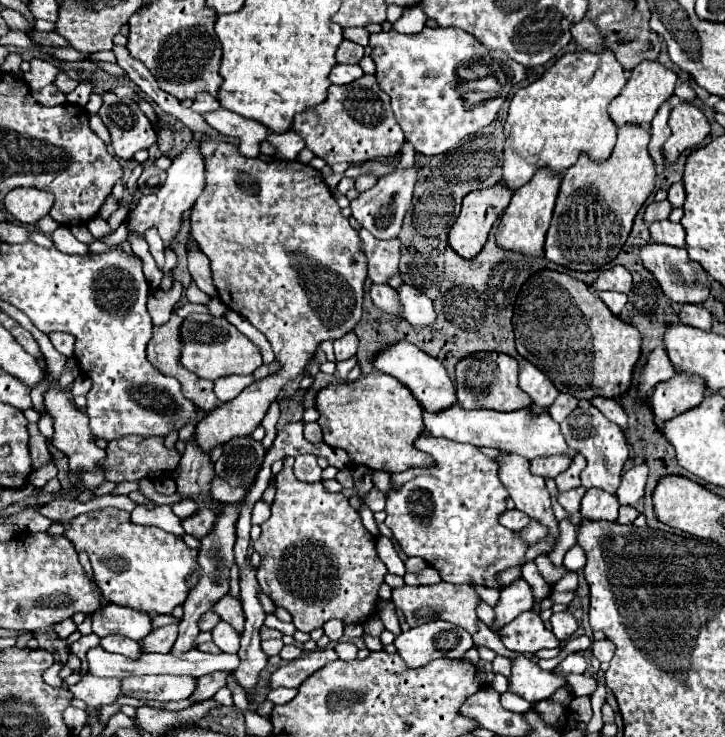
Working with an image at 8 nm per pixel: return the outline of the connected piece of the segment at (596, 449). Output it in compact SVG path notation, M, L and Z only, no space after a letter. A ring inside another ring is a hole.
M580 404L576 410L572 410L570 416L566 416L564 422L560 422L560 430L566 444L570 444L570 448L574 448L578 454L582 454L588 460L588 466L580 474L582 486L600 488L610 494L616 494L622 476L622 466L628 460L628 444L624 432L592 404Z

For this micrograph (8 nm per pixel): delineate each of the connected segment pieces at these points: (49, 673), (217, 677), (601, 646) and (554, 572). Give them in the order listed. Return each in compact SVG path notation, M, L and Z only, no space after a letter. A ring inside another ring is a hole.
M54 663L48 670L46 670L43 674L45 682L52 687L61 687L62 679L59 677L59 672L63 666L63 664Z
M214 672L208 676L198 678L198 688L194 690L194 696L190 696L190 700L194 704L204 702L208 698L212 698L222 686L226 686L226 672Z
M594 640L592 642L592 654L600 660L600 662L610 662L614 656L616 646L610 640Z
M546 554L546 556L536 556L536 558L534 558L534 564L536 564L540 576L542 576L548 584L556 584L562 576L566 576L566 574L570 572L566 566L556 566L556 564L552 564L552 560L550 560L548 554Z

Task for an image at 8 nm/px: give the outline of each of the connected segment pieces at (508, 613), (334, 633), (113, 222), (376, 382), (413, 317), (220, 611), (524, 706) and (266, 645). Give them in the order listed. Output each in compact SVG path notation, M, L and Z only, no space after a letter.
M522 578L516 580L516 582L512 582L510 586L502 588L500 600L494 606L496 618L494 618L494 624L492 624L494 626L492 632L496 636L500 636L502 626L508 624L510 620L514 620L518 614L522 614L526 610L532 610L532 604L534 604L532 590L530 590L530 586Z
M330 620L324 624L324 632L330 636L330 640L340 640L342 636L342 628L344 628L344 622L342 620Z
M120 206L107 220L110 228L111 233L113 233L124 221L124 219L127 217L129 212L128 208L125 208L123 206Z
M376 370L372 374L360 376L356 382L330 384L316 394L316 410L320 412L318 424L322 428L324 442L332 448L346 450L354 464L366 464L374 470L384 470L384 472L402 472L402 470L416 468L416 466L428 468L434 464L430 456L414 448L414 440L424 430L422 406L414 400L412 392L404 384L400 384L396 378L392 378L390 374L382 374Z
M402 284L398 288L400 294L400 302L404 306L404 318L414 324L414 326L432 326L436 320L436 312L432 306L432 300L428 296L424 296L420 290L416 290L414 286Z
M226 594L222 600L218 600L218 604L214 604L212 610L224 622L228 622L238 634L242 634L242 628L244 628L244 612L242 612L242 602L238 598L234 598L232 594Z
M508 691L500 695L500 702L505 709L515 713L527 712L531 706L530 702Z
M281 639L262 640L262 641L261 641L261 648L263 652L268 656L268 658L275 656L275 655L279 655L282 648L284 647L284 643L279 642L279 641L282 641Z

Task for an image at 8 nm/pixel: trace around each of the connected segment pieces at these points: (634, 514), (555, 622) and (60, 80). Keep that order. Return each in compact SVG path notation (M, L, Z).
M620 506L618 514L618 524L632 524L638 518L638 510L632 506Z
M554 612L550 622L552 622L552 632L554 632L554 636L558 636L560 642L570 640L574 630L578 628L578 624L570 612Z
M60 72L60 74L56 76L56 80L54 80L54 86L56 86L58 90L62 90L64 94L68 94L68 92L72 92L72 90L78 86L78 82L72 80L72 78L68 78L64 72Z

